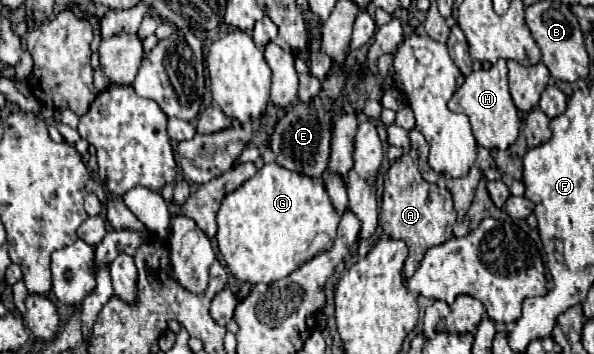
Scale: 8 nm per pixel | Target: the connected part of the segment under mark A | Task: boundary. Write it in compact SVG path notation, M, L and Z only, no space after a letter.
M412 148L410 152L402 154L402 158L398 158L386 178L384 178L384 190L381 198L380 206L380 223L381 226L390 236L396 240L404 240L408 246L408 258L404 262L404 276L410 278L428 248L438 246L446 240L452 238L452 226L456 222L456 210L452 206L452 194L448 188L438 186L438 184L428 184L418 168L418 150Z

